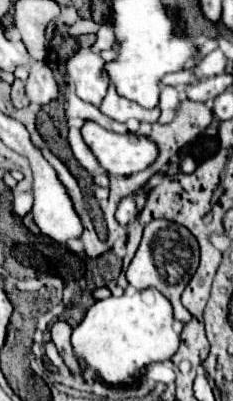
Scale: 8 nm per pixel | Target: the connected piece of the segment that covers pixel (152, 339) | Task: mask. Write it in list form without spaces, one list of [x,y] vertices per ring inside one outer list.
[[[155,287],[97,301],[73,329],[71,341],[75,355],[91,365],[109,385],[131,385],[147,365],[165,361],[179,349],[171,301],[167,301]]]

